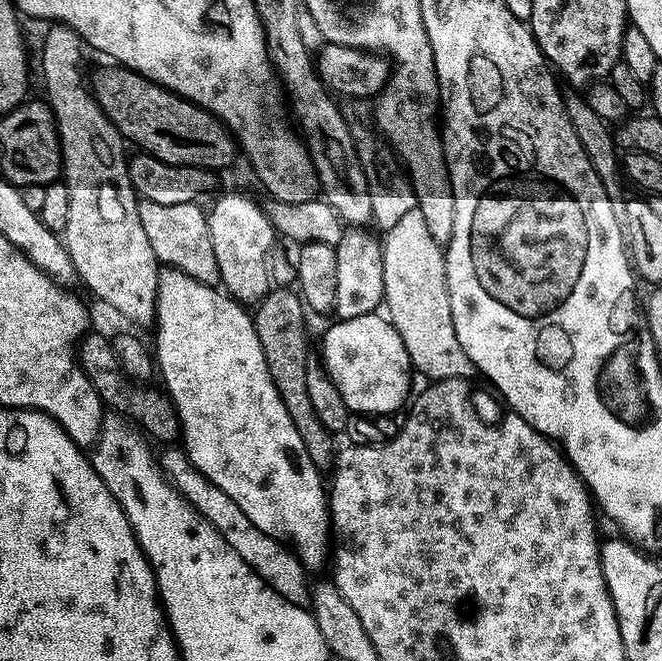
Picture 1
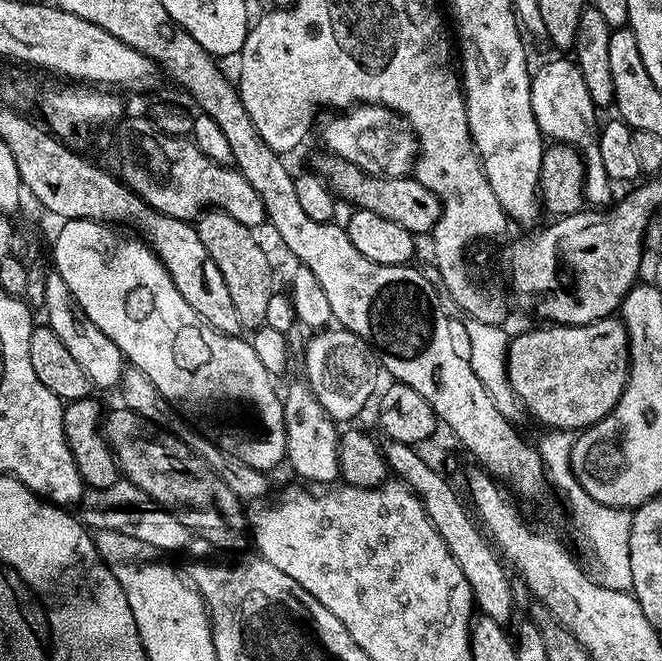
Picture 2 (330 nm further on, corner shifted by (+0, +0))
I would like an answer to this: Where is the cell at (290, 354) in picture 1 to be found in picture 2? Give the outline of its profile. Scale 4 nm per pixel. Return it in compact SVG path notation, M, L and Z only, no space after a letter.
M209 208L201 212L194 223L198 238L202 238L202 246L206 246L206 254L212 259L214 266L218 266L218 271L226 282L226 291L234 301L236 313L238 318L242 318L244 328L255 330L261 327L266 318L270 298L274 295L274 288L272 288L272 264L268 261L263 246L256 241L257 233L251 228L242 226L242 222L237 222L235 218L230 218L230 214L226 214L221 208Z

